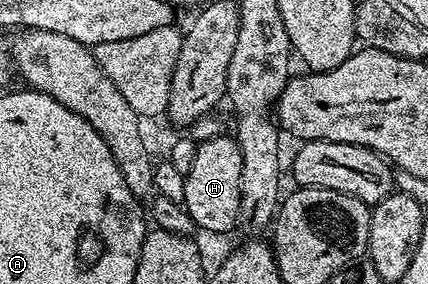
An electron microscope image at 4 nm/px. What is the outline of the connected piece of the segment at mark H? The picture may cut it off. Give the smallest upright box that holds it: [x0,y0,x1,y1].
[182,134,242,232]

